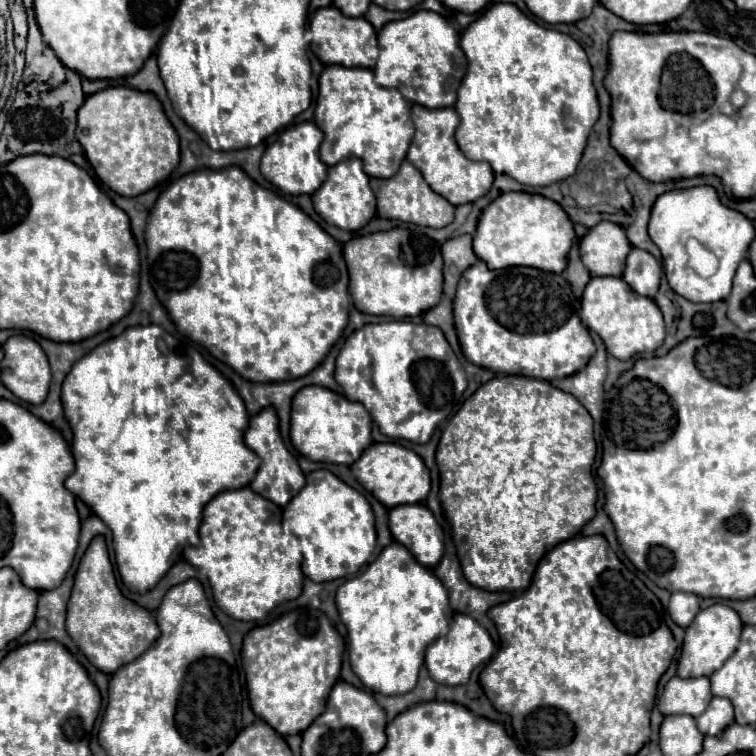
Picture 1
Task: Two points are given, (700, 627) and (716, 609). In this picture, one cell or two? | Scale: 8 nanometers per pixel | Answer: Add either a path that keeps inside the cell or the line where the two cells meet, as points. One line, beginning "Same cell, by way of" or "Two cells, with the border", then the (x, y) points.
Same cell, by way of (710, 616)

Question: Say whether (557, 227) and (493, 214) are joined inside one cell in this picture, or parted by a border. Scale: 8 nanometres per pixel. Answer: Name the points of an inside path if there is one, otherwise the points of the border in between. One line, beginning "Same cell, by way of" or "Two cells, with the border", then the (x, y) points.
Same cell, by way of (538, 230)

